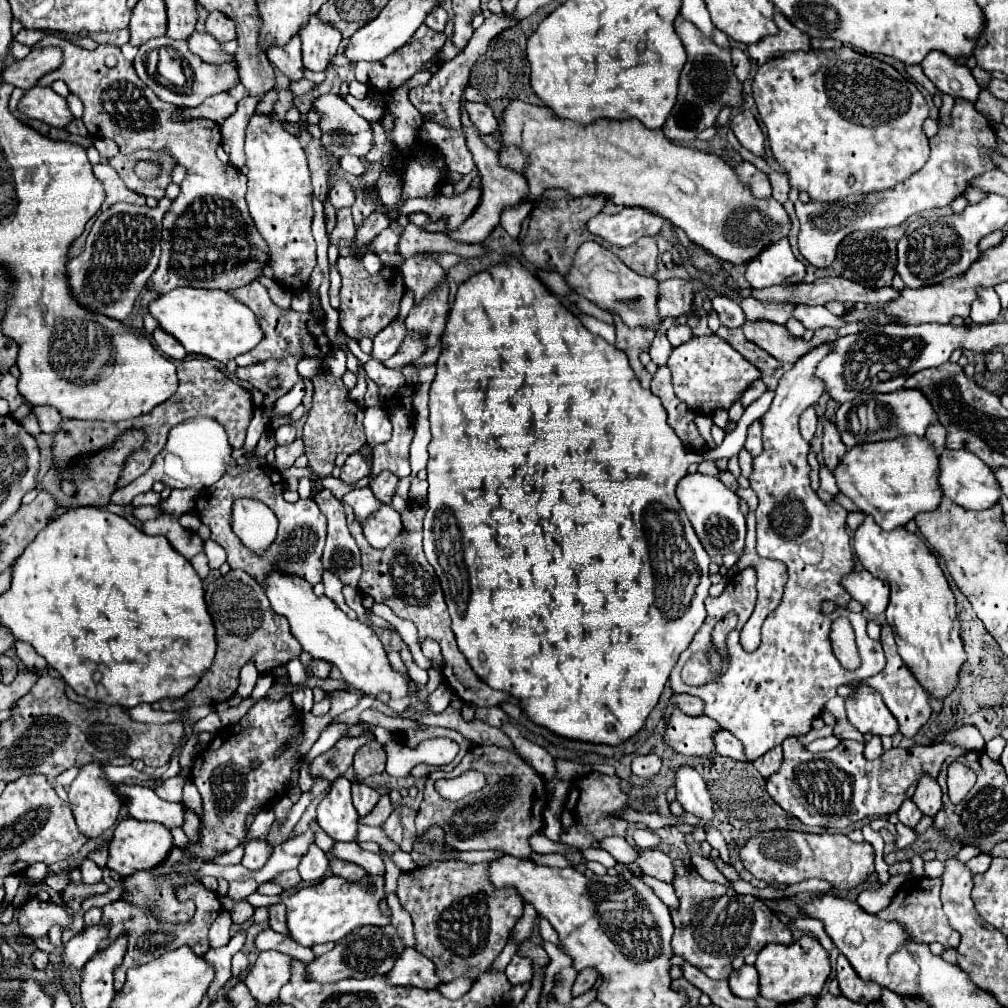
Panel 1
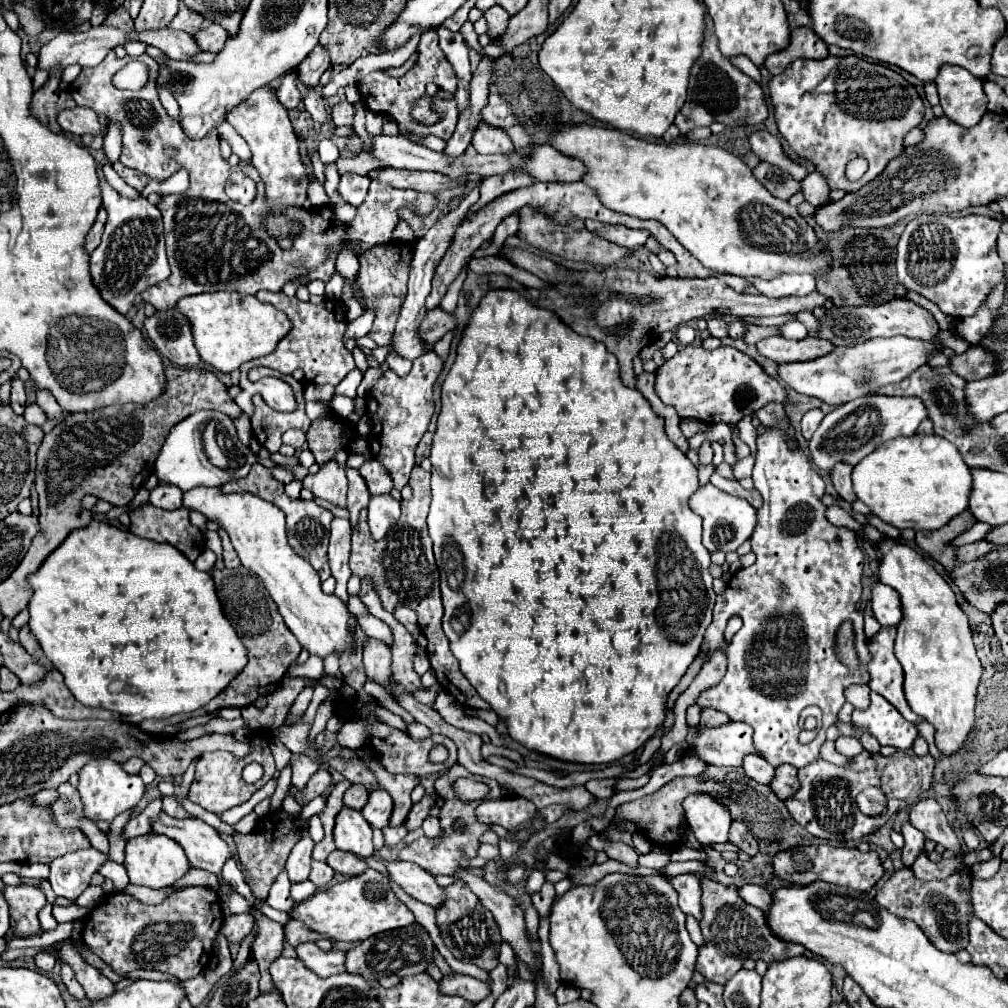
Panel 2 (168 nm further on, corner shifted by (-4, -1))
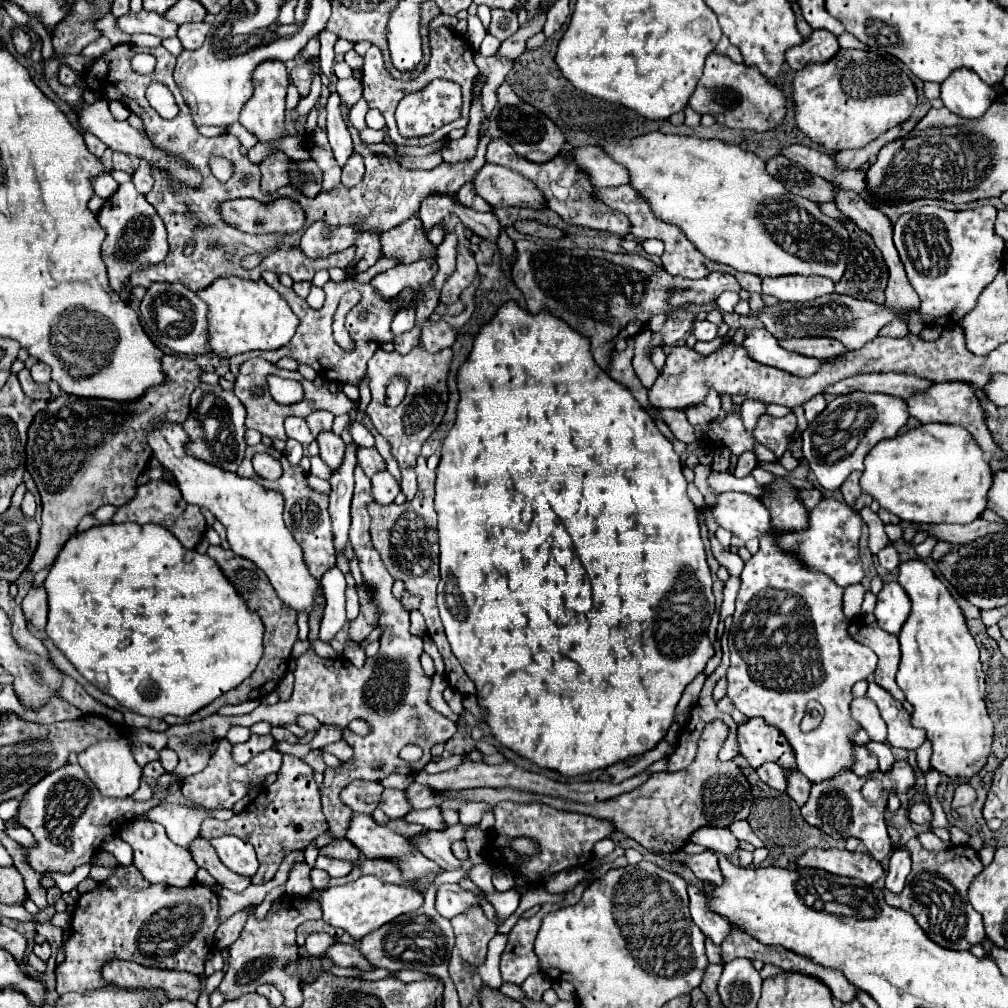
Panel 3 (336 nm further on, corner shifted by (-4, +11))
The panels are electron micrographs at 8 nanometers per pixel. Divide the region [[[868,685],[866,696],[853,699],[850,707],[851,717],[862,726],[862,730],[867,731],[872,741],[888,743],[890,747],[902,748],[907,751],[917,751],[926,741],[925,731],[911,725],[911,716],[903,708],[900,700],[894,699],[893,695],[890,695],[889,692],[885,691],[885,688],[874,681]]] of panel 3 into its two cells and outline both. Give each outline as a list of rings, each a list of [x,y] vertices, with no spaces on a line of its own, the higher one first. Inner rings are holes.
[[[874,681],[868,685],[866,696],[873,700],[879,709],[881,719],[885,721],[888,745],[907,751],[917,751],[926,741],[925,731],[911,725],[911,716],[903,708],[900,700],[894,699],[893,695]]]
[[[867,696],[854,698],[850,711],[851,717],[862,726],[862,730],[867,731],[872,741],[888,743],[885,721],[881,719],[879,709],[873,700]]]

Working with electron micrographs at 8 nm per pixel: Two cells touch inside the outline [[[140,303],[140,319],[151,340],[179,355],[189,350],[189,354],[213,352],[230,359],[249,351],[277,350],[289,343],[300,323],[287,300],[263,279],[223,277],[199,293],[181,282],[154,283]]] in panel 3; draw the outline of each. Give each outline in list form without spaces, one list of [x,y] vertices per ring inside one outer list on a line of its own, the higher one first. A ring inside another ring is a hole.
[[[219,278],[199,291],[198,296],[209,305],[209,344],[219,358],[230,359],[249,351],[277,350],[289,343],[299,327],[300,320],[287,300],[263,279]]]
[[[181,282],[154,283],[146,289],[140,303],[140,319],[155,345],[179,352],[179,355],[188,350],[189,354],[202,355],[212,352],[208,331],[209,305],[201,300],[198,292],[186,288]]]

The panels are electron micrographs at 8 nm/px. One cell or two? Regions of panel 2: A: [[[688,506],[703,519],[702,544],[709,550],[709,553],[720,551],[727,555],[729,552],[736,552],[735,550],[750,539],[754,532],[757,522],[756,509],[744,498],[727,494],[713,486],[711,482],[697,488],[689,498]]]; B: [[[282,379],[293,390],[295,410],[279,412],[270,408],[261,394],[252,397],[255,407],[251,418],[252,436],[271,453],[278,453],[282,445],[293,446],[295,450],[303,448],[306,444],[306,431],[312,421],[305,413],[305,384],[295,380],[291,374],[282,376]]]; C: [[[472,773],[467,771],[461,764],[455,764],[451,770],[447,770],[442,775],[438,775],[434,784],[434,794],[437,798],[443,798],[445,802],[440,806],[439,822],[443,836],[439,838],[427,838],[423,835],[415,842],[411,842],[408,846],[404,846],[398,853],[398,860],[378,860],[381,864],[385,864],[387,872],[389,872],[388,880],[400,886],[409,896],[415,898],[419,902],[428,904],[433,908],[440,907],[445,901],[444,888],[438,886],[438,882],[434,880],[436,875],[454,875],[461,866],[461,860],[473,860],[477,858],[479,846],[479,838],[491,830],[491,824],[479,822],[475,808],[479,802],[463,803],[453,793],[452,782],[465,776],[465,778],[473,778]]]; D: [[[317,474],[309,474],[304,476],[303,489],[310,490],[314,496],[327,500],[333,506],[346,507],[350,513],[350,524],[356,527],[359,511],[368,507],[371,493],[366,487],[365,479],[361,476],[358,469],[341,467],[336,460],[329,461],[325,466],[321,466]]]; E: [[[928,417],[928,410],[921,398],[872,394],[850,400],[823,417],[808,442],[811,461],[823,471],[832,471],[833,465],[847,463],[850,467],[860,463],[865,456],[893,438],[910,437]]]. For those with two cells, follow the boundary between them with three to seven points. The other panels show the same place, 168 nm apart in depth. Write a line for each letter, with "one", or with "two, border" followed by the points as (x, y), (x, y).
A: one
B: two, border (305, 432), (295, 428), (288, 429), (281, 437), (282, 444)
C: two, border (398, 860), (408, 860), (416, 863), (433, 876)
D: two, border (346, 467), (347, 487), (346, 506)
E: one

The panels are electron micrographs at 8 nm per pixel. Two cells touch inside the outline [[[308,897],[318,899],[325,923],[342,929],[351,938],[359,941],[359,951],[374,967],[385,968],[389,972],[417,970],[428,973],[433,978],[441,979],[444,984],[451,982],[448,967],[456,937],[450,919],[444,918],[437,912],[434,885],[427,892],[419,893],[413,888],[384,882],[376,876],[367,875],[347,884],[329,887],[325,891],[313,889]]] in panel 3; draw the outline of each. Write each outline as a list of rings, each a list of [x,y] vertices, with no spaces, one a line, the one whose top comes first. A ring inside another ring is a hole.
[[[370,875],[361,876],[347,884],[329,887],[325,891],[313,889],[308,897],[318,899],[325,923],[342,929],[358,941],[401,915],[417,911],[424,904],[424,893],[415,892],[413,888],[404,885],[384,882]]]
[[[431,886],[424,892],[424,904],[417,911],[401,915],[361,938],[358,949],[362,956],[376,968],[385,968],[389,972],[417,970],[441,979],[444,984],[451,982],[448,967],[449,958],[456,937],[450,919],[444,918],[435,907],[436,888]]]

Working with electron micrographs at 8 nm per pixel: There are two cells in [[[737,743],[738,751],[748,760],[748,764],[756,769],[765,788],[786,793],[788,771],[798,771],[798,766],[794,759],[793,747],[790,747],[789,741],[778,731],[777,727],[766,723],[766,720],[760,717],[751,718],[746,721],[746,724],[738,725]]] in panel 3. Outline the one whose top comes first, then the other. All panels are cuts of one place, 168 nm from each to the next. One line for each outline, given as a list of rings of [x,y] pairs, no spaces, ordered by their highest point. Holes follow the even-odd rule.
[[[760,717],[751,718],[746,724],[738,725],[738,751],[755,769],[767,762],[778,764],[786,771],[798,771],[793,747],[778,731]]]
[[[771,762],[760,765],[756,771],[767,790],[773,789],[780,793],[786,793],[788,771]]]

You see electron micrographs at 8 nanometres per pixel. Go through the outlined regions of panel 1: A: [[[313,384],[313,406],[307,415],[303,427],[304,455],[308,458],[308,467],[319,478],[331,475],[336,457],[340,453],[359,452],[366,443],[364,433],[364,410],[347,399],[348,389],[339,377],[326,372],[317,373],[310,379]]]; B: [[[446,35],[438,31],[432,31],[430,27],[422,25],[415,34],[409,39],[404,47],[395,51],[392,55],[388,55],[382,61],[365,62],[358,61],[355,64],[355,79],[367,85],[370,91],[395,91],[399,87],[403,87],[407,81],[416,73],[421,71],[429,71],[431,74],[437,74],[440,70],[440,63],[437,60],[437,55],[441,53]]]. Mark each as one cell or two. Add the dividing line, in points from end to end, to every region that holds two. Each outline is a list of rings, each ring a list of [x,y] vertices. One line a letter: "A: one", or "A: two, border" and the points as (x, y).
A: one
B: one

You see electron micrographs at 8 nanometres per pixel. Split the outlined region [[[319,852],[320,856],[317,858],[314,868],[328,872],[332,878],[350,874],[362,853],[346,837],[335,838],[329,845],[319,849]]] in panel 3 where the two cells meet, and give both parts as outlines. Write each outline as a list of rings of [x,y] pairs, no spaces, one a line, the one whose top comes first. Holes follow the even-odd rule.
[[[346,837],[340,839],[335,838],[329,845],[325,845],[325,847],[319,849],[319,852],[320,855],[328,856],[328,858],[348,860],[350,863],[357,863],[362,853]]]
[[[320,855],[317,858],[314,868],[321,869],[328,872],[332,878],[344,877],[352,872],[356,863],[350,863],[348,860],[339,860],[335,858],[328,858],[328,856]]]

